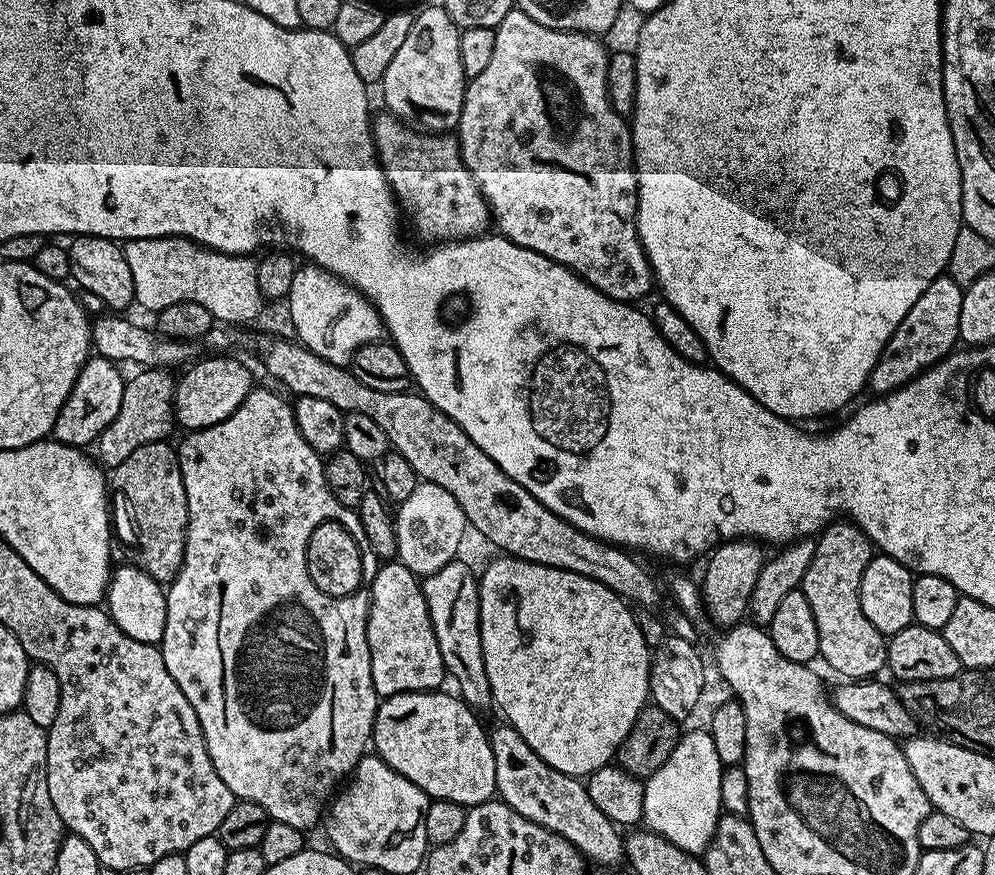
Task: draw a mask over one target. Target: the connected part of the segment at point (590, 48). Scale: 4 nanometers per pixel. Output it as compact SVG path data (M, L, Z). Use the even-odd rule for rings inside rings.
M515 6L506 14L506 18L502 18L502 22L495 30L494 51L490 54L490 62L486 65L486 70L482 70L482 74L471 77L464 89L464 105L458 125L458 143L464 165L470 170L474 182L478 182L480 193L484 196L484 201L488 203L491 215L494 217L495 227L496 224L500 227L497 228L499 235L513 240L518 246L529 248L550 258L555 264L561 264L563 268L569 268L580 279L609 296L611 300L640 302L636 300L642 299L648 291L653 291L654 277L636 229L636 165L632 159L632 129L629 121L619 116L614 106L610 106L608 97L606 70L609 49L604 49L596 41L599 39L595 35L586 32L563 32L557 28L542 26L534 22L530 14Z

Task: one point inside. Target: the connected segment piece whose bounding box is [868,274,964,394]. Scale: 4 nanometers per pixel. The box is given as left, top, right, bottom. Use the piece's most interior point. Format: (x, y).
(929, 333)

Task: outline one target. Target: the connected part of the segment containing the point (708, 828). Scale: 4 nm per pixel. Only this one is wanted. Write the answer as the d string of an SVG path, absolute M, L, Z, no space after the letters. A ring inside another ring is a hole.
M704 730L704 732L688 732L685 731L680 737L678 746L674 746L674 754L670 754L670 758L666 758L663 764L653 776L647 777L644 784L644 819L643 823L646 825L647 831L657 832L662 838L666 838L670 842L674 842L674 846L678 846L678 850L689 852L691 856L700 856L708 849L708 844L716 837L716 827L722 815L722 778L725 772L726 765L718 758L718 750L714 747L714 738L711 731Z

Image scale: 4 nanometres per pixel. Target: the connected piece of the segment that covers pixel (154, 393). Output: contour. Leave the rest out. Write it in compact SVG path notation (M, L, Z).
M144 368L137 372L140 372L137 376L127 377L122 390L122 406L118 406L114 422L102 430L94 445L95 459L108 470L126 462L138 446L168 440L176 424L176 380L173 373L167 368Z

